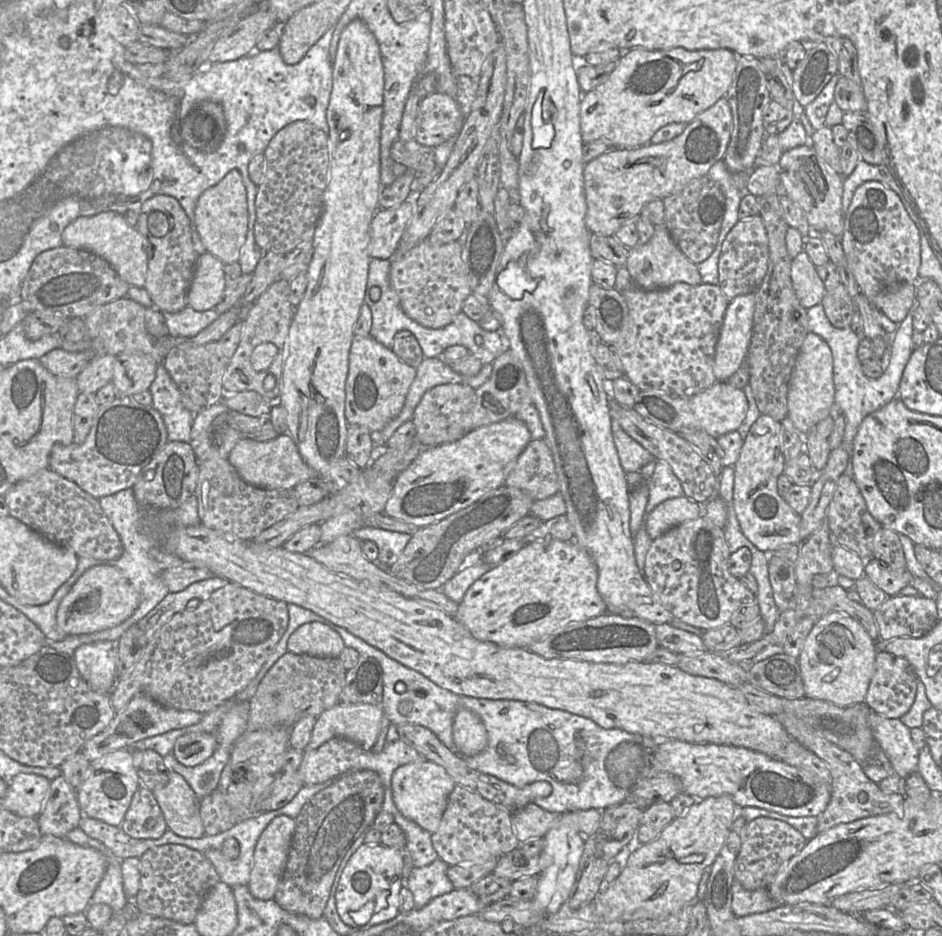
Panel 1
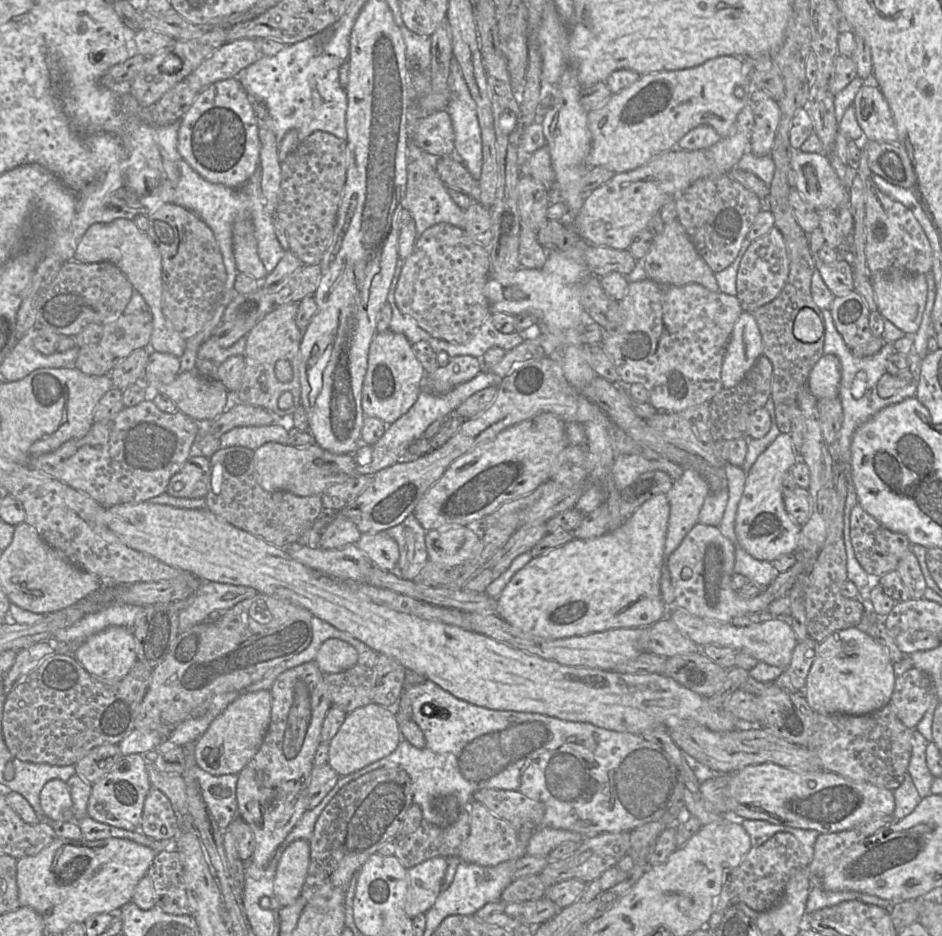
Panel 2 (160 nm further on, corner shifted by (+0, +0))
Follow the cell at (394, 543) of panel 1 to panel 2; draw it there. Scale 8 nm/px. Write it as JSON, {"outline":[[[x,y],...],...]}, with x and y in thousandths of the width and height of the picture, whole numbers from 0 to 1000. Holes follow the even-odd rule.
{"outline":[[[437,549],[426,560],[407,568],[421,579],[425,589],[421,606],[430,619],[438,621],[455,598],[451,583],[453,567]]]}

